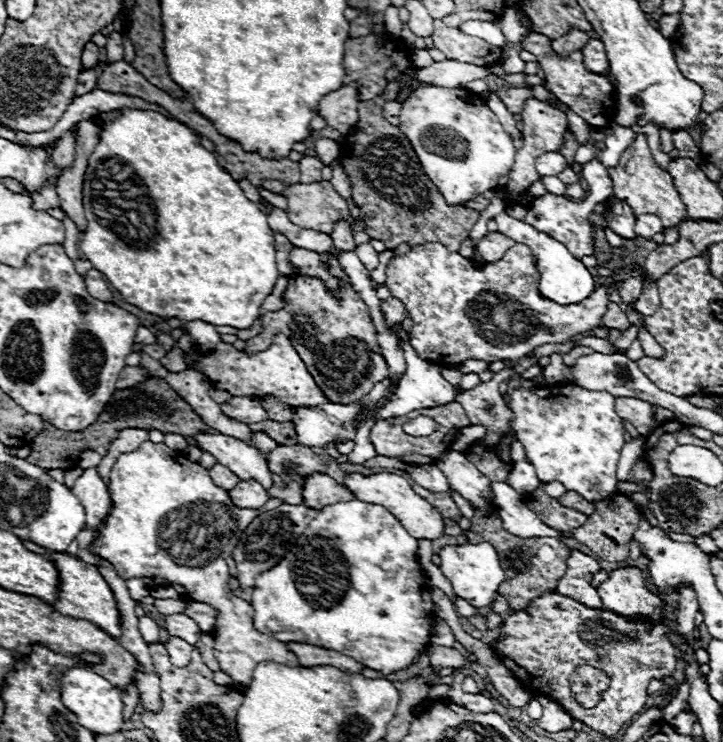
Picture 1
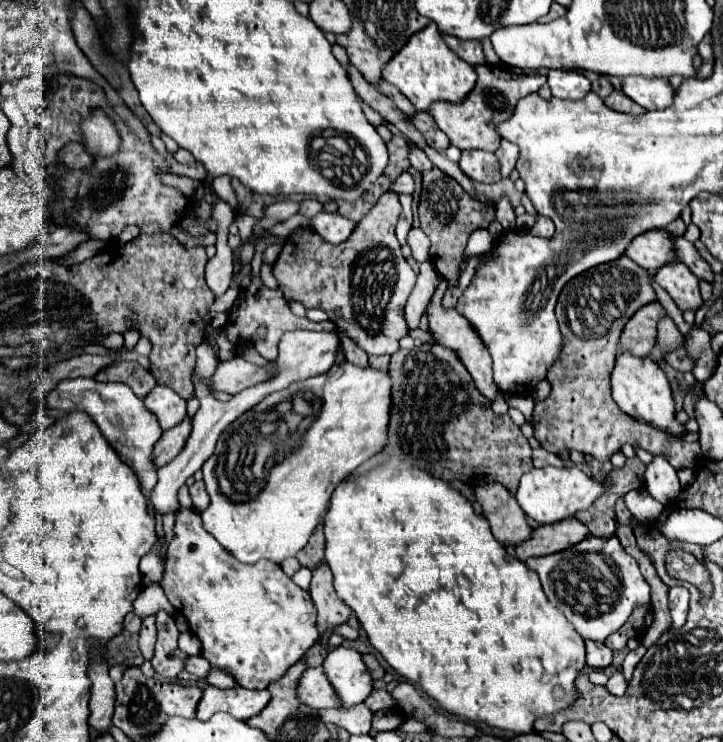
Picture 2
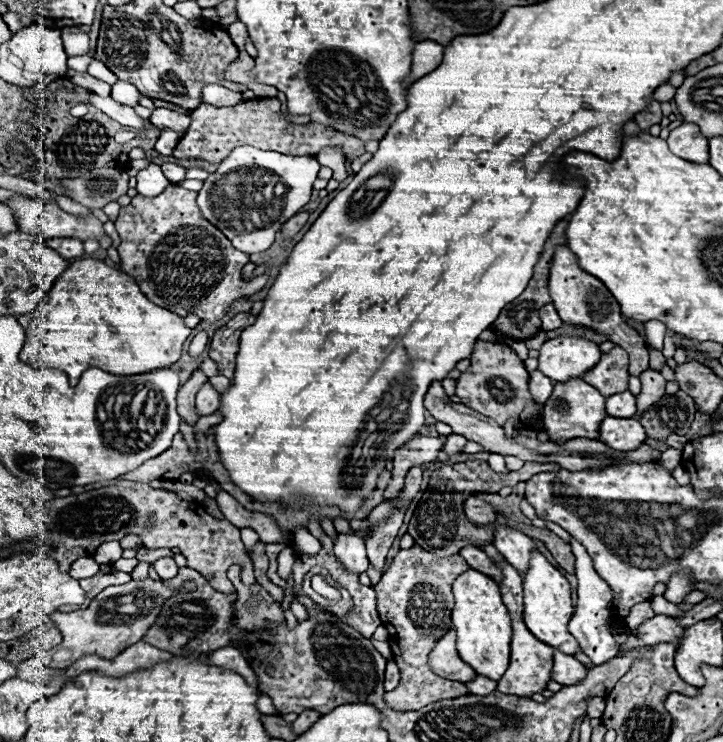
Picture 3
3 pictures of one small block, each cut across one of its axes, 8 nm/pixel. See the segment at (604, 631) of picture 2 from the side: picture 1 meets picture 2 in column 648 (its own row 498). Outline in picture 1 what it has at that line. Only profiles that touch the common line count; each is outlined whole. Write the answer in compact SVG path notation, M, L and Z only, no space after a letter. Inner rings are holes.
M576 384L510 390L508 406L514 412L514 434L542 482L558 480L586 500L600 502L616 490L616 466L624 446L622 418L614 412L614 396L586 390Z

